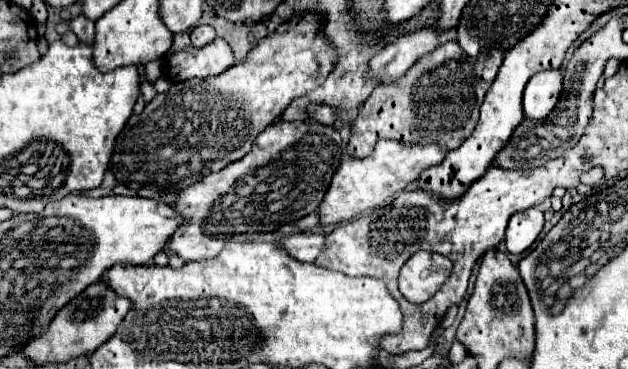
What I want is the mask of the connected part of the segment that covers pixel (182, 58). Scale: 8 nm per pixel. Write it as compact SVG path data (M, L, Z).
M214 39L202 49L188 47L186 51L174 53L166 59L166 73L170 81L186 81L192 77L210 77L220 75L234 65L232 49L226 41Z

